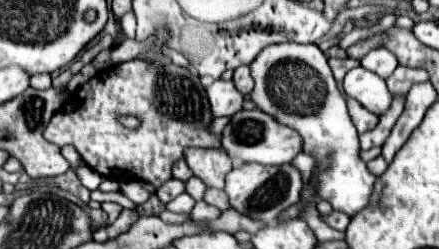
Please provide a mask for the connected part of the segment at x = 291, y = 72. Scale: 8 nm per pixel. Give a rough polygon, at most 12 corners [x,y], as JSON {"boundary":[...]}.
{"boundary":[[269,45],[251,99],[299,131],[319,197],[349,217],[377,177],[323,51]]}

